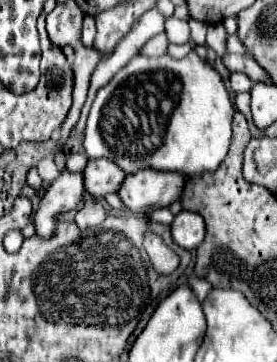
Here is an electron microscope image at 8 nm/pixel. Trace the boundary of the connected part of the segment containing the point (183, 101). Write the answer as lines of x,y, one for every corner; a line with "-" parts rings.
189,52
181,60
175,60
169,54
159,58
135,56
97,92
87,118
83,146
89,158
109,158
127,174
153,168
165,172
185,172
187,176
193,176
199,172
217,170
225,158
231,140
233,114
235,108
221,74
195,52

